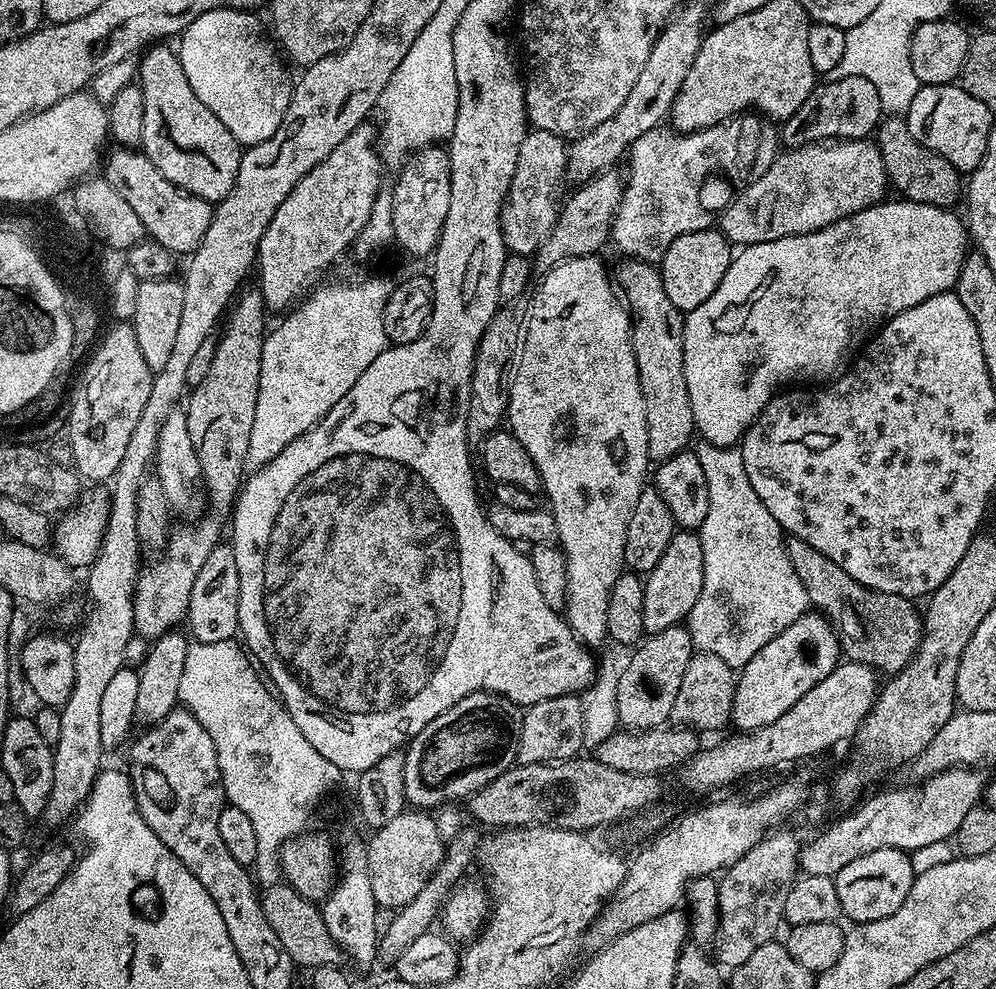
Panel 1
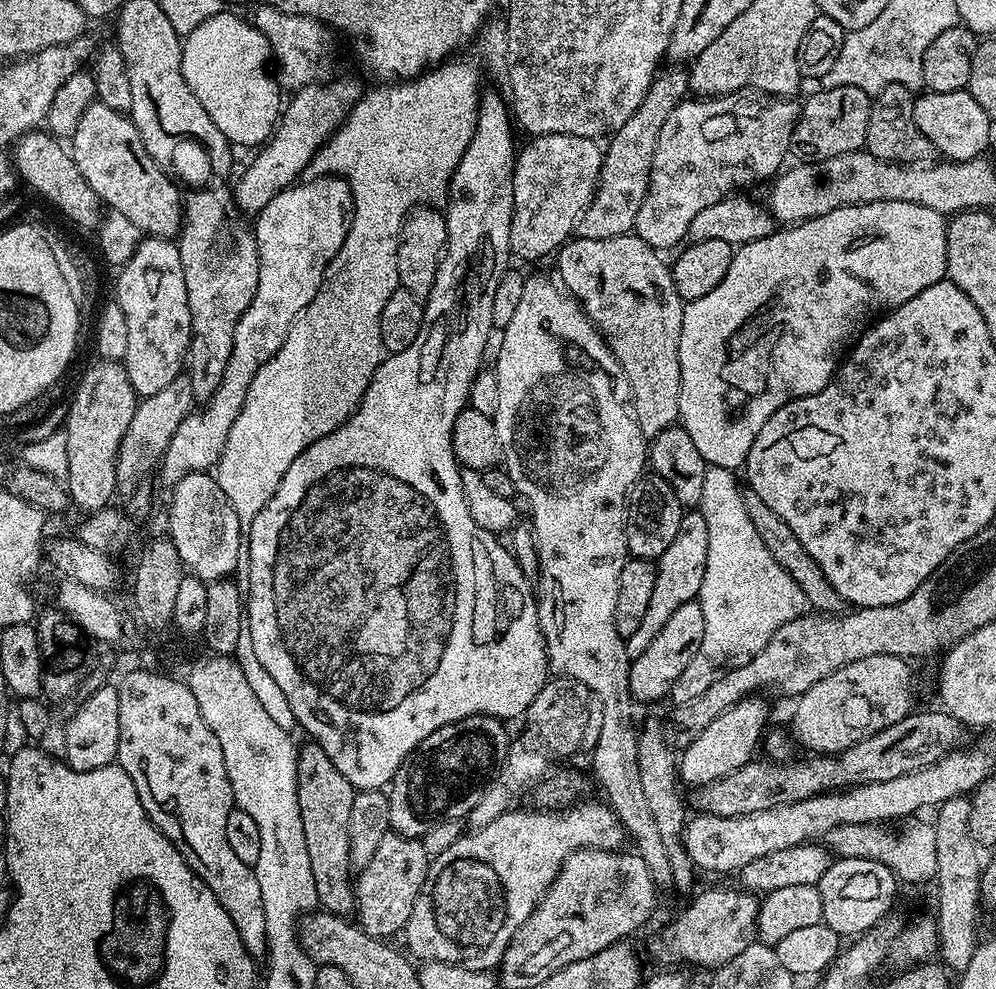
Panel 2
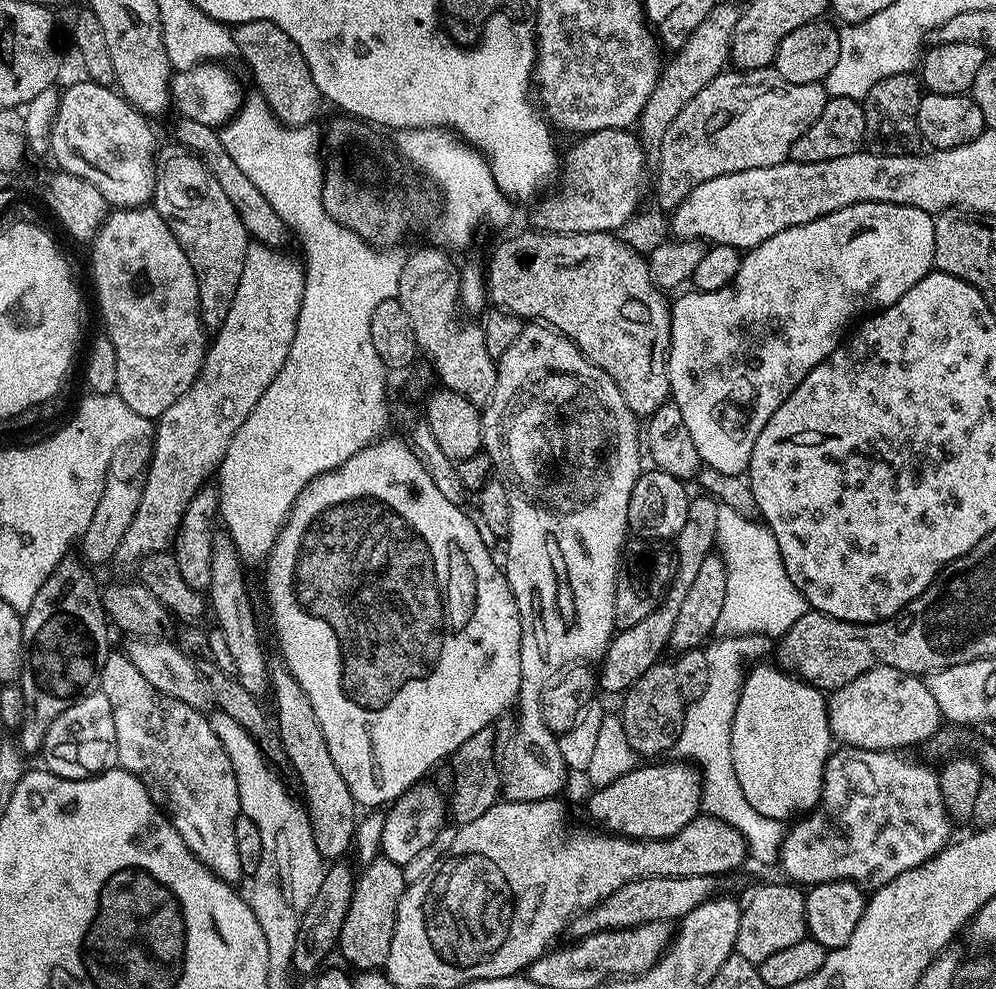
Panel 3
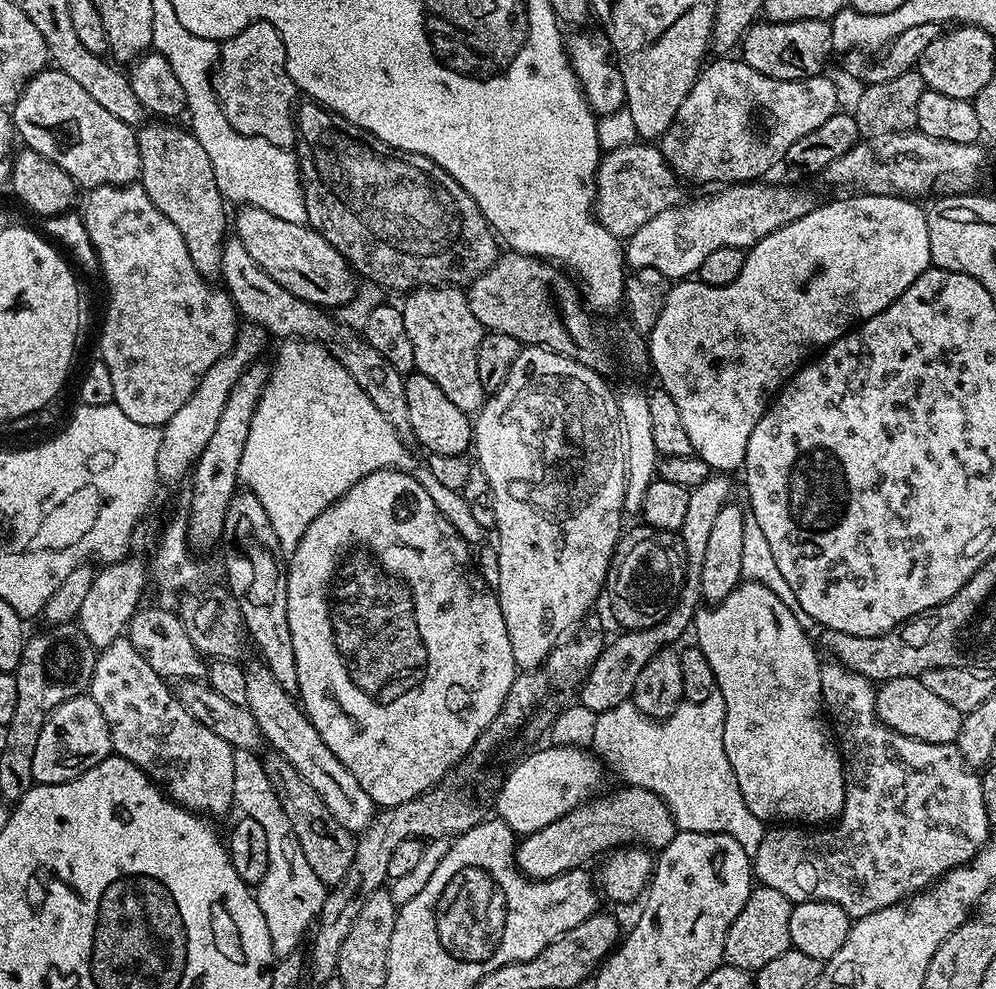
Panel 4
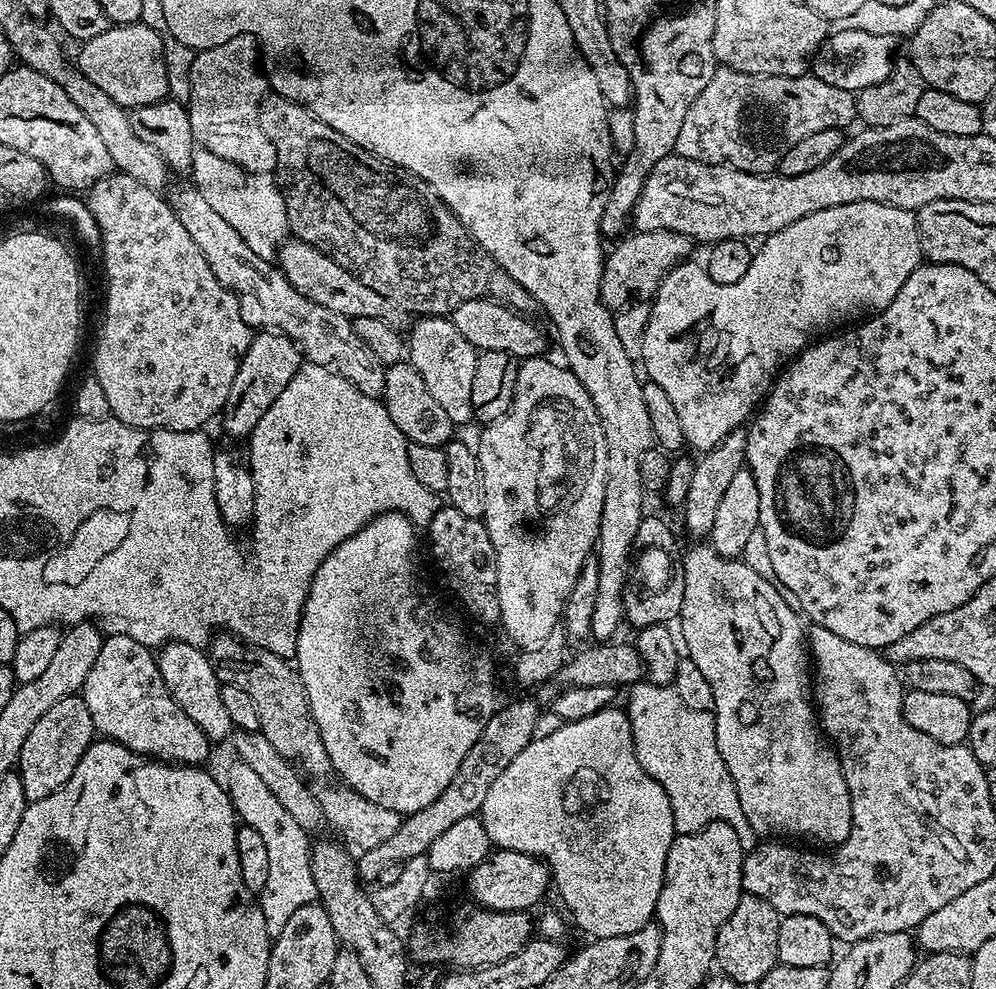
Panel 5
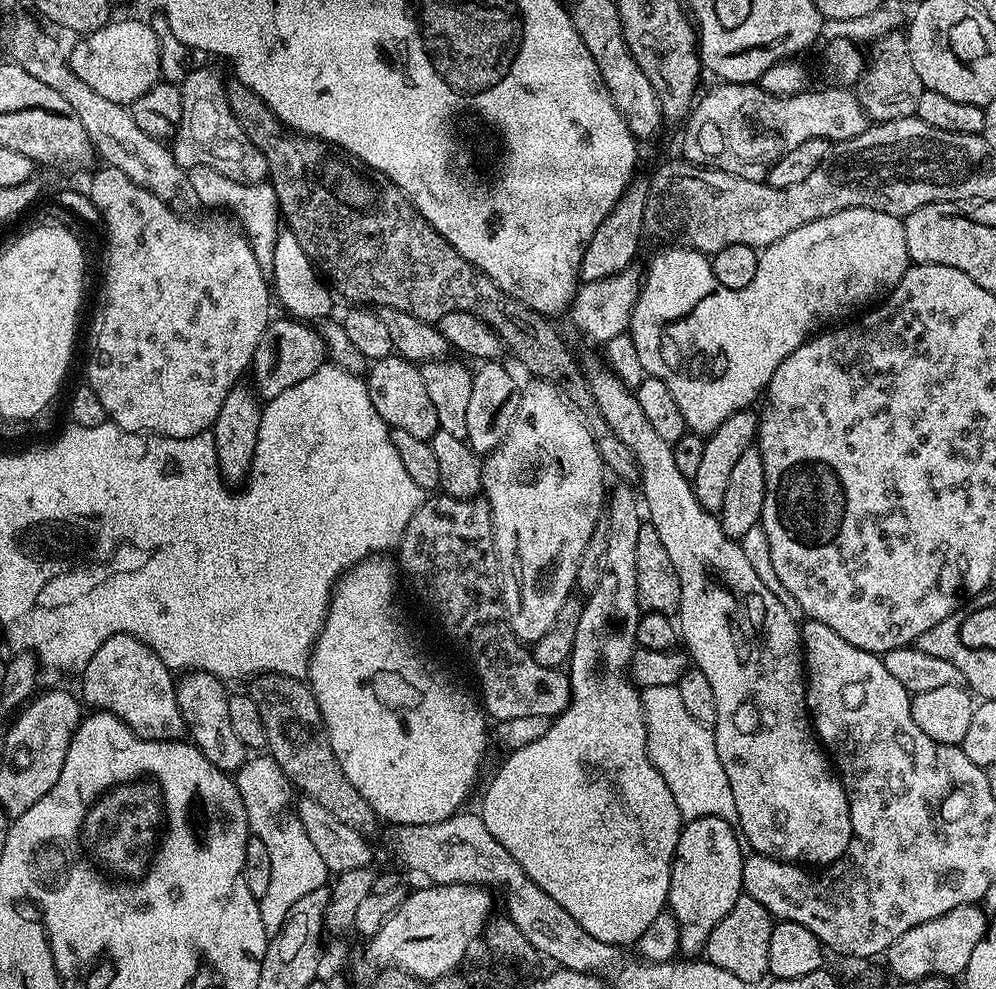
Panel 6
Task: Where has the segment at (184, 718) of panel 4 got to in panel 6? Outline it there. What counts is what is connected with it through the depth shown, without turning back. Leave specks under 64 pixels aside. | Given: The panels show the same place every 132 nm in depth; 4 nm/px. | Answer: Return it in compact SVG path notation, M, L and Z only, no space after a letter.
M126 634L106 638L84 667L82 679L79 695L83 703L87 707L89 704L89 709L114 714L135 736L143 740L179 740L185 735L173 673L138 638Z

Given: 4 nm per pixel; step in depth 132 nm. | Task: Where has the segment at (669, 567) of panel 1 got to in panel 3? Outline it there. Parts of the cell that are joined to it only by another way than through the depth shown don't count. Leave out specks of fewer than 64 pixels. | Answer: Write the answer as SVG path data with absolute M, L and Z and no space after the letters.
M707 494L693 495L688 501L686 510L686 522L682 525L682 530L674 537L674 567L672 570L672 581L668 584L668 589L664 591L664 597L660 599L660 604L642 622L637 622L635 626L621 628L613 635L612 641L608 643L608 649L602 657L602 686L610 691L623 694L631 688L646 670L650 670L652 665L659 659L658 652L665 649L670 630L674 628L674 621L678 618L678 609L686 599L686 593L690 590L690 585L694 583L694 578L698 578L698 569L702 567L702 562L706 562L708 556L713 555L716 548L716 530L718 528L717 501Z

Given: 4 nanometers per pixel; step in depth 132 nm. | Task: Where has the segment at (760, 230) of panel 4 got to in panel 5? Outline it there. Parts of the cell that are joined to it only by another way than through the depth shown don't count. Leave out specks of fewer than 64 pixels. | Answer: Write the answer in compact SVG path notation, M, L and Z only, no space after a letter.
M633 231L631 235L625 235L619 241L621 244L609 256L607 253L602 264L600 300L609 310L624 307L633 299L636 294L634 292L638 288L650 287L651 289L653 285L663 280L677 264L685 263L691 257L688 255L691 254L692 247L694 247L693 241L681 232Z

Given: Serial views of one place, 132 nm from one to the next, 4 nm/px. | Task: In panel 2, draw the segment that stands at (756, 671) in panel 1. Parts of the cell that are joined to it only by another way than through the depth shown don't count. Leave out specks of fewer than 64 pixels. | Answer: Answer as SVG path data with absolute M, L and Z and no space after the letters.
M756 694L745 696L734 706L722 710L722 714L683 749L678 760L678 776L683 783L685 780L691 786L703 786L752 763L757 755L756 747L762 744L764 723L768 720L768 704L760 698Z

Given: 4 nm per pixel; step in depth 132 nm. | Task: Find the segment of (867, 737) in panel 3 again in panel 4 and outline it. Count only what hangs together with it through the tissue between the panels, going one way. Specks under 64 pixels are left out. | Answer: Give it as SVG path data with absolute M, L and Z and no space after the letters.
M899 676L883 681L875 689L874 707L876 720L891 732L931 744L951 744L958 738L962 713L954 710L950 702L938 698L924 683L914 676Z

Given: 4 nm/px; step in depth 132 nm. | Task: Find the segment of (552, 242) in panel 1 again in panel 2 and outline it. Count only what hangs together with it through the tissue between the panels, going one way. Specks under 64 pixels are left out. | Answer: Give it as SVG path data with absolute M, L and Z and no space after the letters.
M661 71L652 81L644 101L626 118L621 128L611 133L612 140L603 149L604 161L600 171L600 181L596 192L588 203L588 208L576 222L575 235L579 238L618 238L629 235L635 229L638 210L646 190L650 186L650 170L654 162L654 150L658 146L658 130L670 118L670 110L680 105L681 100L689 95L688 72Z

